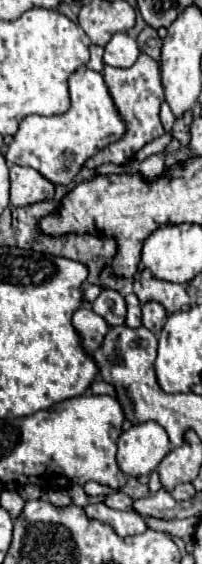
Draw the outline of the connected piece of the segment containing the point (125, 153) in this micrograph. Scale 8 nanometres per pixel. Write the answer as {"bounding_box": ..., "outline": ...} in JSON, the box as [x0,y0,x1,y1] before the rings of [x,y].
{"bounding_box":[85,54,165,168],"outline":[[[139,54],[137,62],[131,68],[113,68],[113,66],[105,66],[103,68],[103,78],[105,84],[109,88],[109,94],[117,106],[117,112],[125,124],[125,134],[121,140],[117,140],[115,144],[109,144],[105,150],[97,152],[93,158],[89,158],[85,162],[85,168],[97,168],[101,164],[129,164],[135,154],[149,144],[151,140],[159,138],[165,130],[163,124],[159,120],[159,110],[161,104],[165,100],[163,90],[161,90],[161,78],[159,78],[159,64],[149,58],[147,54]]]}

